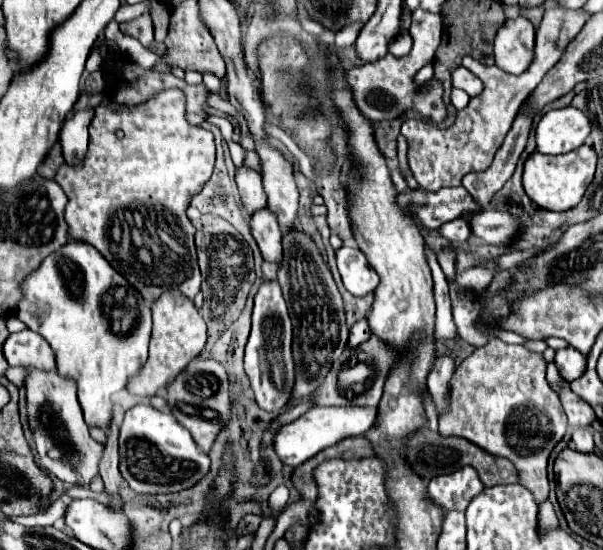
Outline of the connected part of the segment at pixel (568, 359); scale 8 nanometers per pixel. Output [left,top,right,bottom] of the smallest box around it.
[555,345,587,381]

